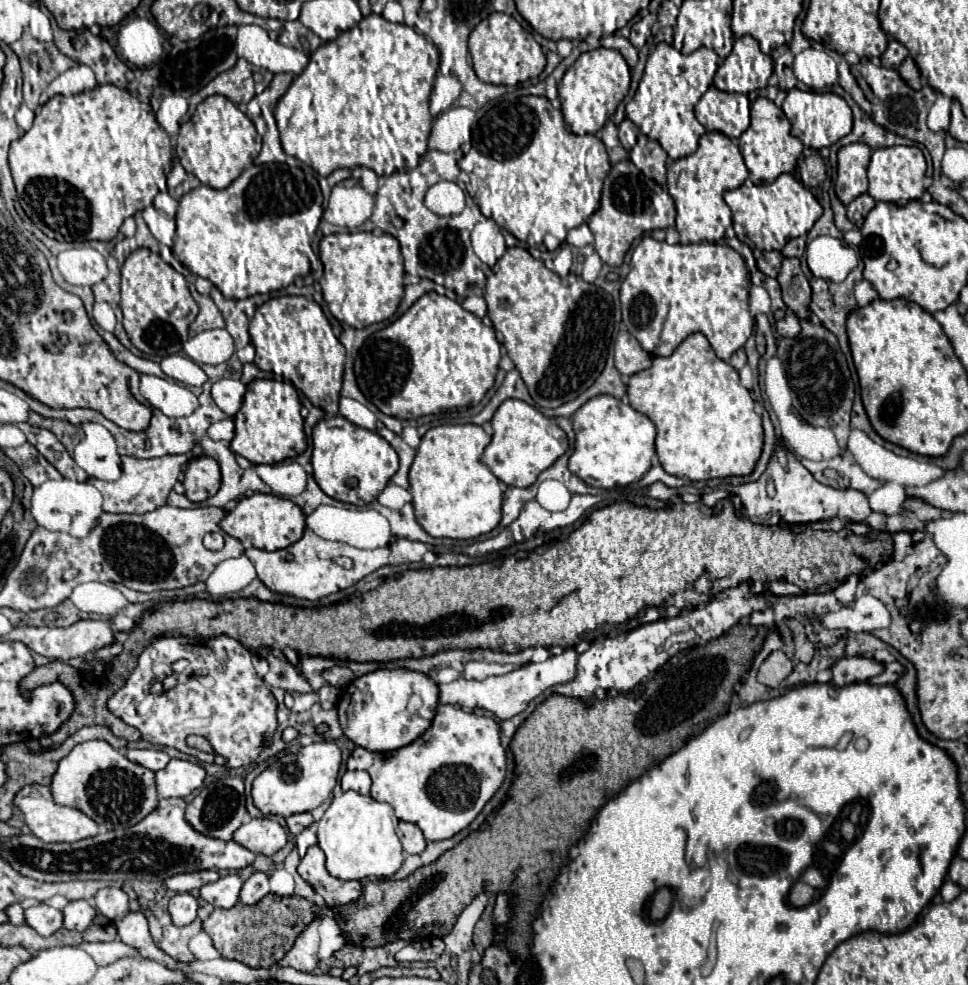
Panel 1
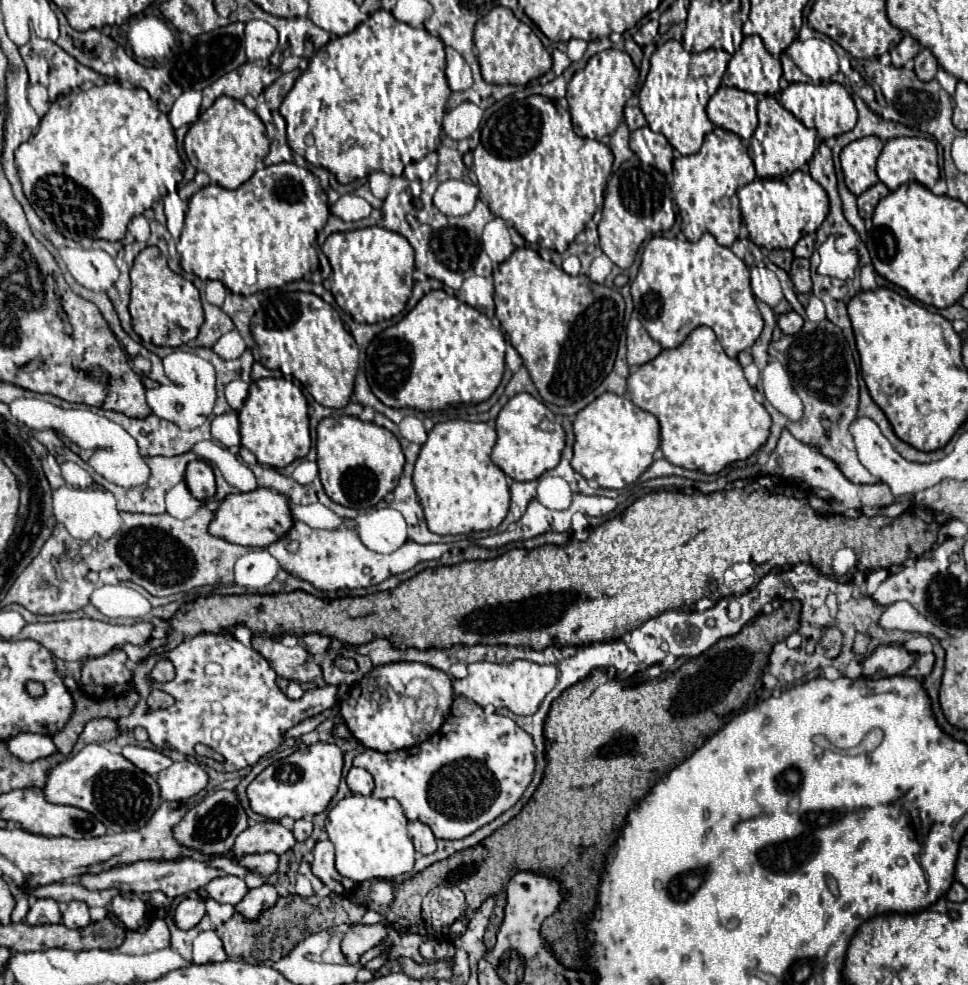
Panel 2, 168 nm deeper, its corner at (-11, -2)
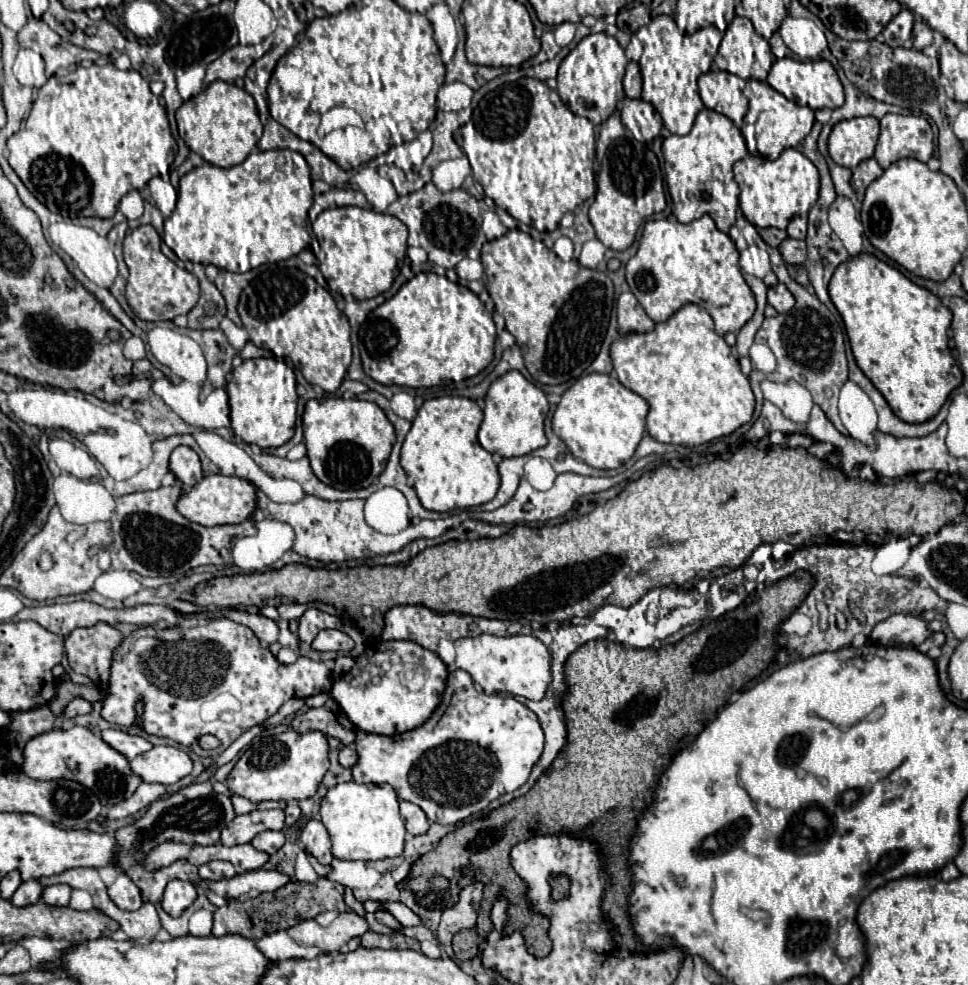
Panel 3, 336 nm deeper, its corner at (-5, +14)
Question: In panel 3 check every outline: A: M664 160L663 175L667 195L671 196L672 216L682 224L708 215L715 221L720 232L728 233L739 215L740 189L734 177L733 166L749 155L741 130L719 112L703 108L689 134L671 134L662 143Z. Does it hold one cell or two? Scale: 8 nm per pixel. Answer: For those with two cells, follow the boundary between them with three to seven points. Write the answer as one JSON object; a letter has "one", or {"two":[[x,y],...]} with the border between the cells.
{"A":"one"}

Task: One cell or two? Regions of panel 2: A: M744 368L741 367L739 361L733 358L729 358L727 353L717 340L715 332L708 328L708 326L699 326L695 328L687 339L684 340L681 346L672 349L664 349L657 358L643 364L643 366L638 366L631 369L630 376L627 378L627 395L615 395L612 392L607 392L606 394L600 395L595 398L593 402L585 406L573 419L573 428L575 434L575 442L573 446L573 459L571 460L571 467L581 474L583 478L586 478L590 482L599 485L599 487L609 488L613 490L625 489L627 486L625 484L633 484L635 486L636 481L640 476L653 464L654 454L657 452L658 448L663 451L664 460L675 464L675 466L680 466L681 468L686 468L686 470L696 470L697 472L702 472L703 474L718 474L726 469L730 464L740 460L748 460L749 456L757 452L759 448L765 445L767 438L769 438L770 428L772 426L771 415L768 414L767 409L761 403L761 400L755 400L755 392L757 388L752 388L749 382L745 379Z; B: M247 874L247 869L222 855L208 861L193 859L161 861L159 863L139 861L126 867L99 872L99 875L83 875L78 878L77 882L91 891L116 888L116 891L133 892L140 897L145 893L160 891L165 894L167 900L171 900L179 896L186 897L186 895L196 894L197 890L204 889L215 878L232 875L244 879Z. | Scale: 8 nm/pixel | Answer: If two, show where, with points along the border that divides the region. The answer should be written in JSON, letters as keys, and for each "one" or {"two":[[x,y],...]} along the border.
{"A":{"two":[[627,395],[636,405],[648,411],[658,421],[660,447]]},"B":"one"}

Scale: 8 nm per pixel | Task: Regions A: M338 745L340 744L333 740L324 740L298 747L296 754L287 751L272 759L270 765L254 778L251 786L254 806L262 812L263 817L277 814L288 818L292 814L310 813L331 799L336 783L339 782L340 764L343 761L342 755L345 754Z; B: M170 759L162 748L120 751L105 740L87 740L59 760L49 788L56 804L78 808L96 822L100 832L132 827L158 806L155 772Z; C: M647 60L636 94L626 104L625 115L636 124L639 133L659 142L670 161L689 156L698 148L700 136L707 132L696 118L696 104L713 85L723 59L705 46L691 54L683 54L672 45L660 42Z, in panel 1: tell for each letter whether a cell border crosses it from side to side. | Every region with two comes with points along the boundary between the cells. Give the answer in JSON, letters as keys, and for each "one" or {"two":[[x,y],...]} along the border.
{"A":"one","B":{"two":[[124,750],[124,754],[129,759],[154,772]]},"C":"one"}

